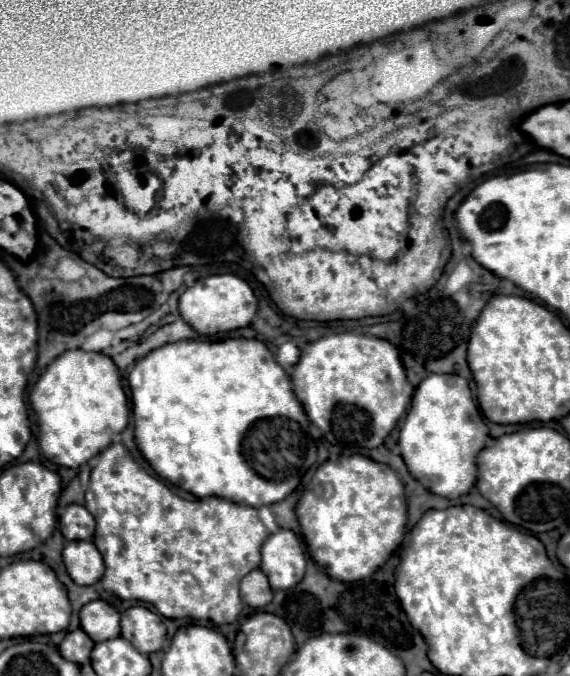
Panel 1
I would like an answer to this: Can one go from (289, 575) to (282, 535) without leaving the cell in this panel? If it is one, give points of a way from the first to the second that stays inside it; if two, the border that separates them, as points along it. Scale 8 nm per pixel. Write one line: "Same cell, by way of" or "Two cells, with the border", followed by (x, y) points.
Same cell, by way of (266, 555)

